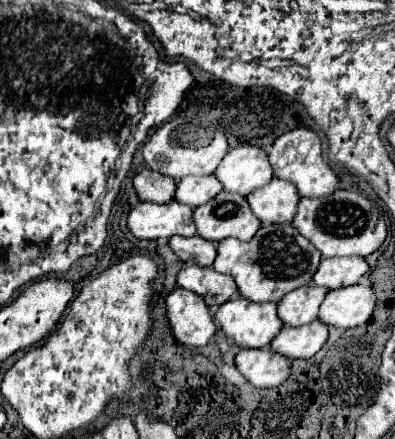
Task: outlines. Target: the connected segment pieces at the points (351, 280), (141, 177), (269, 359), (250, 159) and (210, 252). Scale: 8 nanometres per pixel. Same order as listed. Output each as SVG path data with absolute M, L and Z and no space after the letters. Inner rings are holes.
M330 257L322 259L320 269L312 277L312 283L328 289L340 289L358 283L366 271L368 263L364 257Z
M142 169L134 177L134 187L140 201L154 201L154 203L168 203L174 199L176 181L172 177L164 177L152 169Z
M270 347L264 349L242 349L236 355L238 371L254 387L278 387L290 377L292 361L278 355Z
M254 145L234 147L226 159L216 169L216 177L224 189L240 195L250 195L252 191L264 187L274 177L268 155L264 149Z
M192 235L192 237L172 237L170 239L172 251L186 263L186 265L212 265L216 259L216 243Z

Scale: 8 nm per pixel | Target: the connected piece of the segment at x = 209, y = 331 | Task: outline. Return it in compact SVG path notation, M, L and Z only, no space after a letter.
M178 287L166 297L166 313L174 337L182 345L204 347L218 329L204 297L188 289Z

